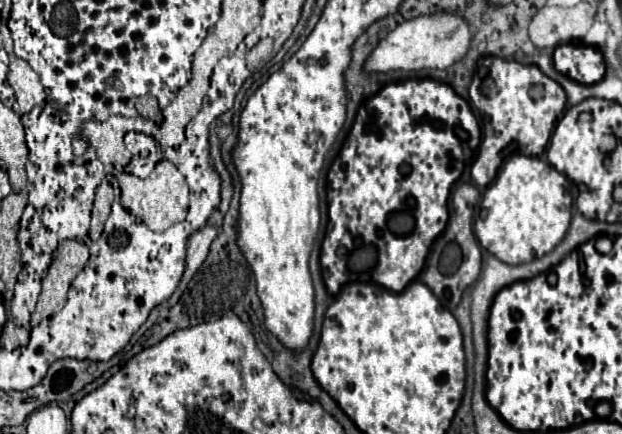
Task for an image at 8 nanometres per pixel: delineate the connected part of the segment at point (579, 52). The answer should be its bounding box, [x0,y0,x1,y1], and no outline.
[555,43,605,85]

